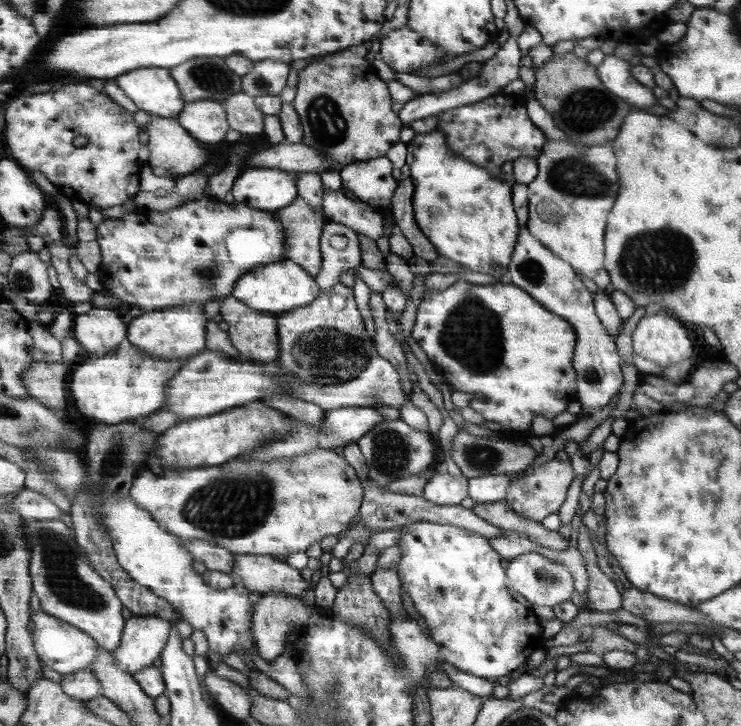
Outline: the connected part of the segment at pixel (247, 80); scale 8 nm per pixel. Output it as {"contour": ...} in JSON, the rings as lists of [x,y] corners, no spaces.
{"contour":[[[260,60],[254,64],[252,72],[243,78],[244,94],[256,98],[258,96],[279,96],[286,87],[290,66],[278,60]]]}

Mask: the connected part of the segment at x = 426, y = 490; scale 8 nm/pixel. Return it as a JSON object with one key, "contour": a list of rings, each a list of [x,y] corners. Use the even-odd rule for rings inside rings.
{"contour":[[[445,471],[434,473],[423,486],[422,496],[437,506],[458,506],[469,494],[468,478]]]}

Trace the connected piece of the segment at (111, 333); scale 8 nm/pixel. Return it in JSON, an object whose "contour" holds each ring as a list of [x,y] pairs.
{"contour":[[[93,307],[88,314],[74,315],[72,336],[80,343],[84,360],[98,360],[126,340],[126,324],[114,310]]]}

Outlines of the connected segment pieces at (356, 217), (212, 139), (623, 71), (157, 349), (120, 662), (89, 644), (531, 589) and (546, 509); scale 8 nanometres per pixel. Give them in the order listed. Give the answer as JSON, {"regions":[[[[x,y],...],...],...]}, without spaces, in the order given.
{"regions":[[[[331,189],[323,190],[322,205],[329,221],[347,226],[375,241],[382,238],[384,232],[383,210],[374,208],[359,199],[354,203],[344,195],[342,190]]],[[[212,100],[187,103],[176,119],[192,138],[208,147],[225,140],[226,132],[230,130],[224,104]]],[[[607,53],[597,69],[600,80],[608,90],[626,101],[629,106],[642,109],[658,105],[658,99],[653,94],[653,90],[635,79],[632,66],[626,58]]],[[[188,304],[164,308],[157,312],[142,313],[130,321],[128,331],[129,344],[152,356],[163,357],[164,360],[181,360],[193,357],[207,348],[207,325],[204,306]]],[[[132,615],[125,624],[123,642],[111,652],[115,665],[133,675],[137,670],[153,666],[168,642],[172,621],[156,616]]],[[[40,609],[38,612],[33,613],[33,622],[36,624],[35,629],[35,644],[42,662],[56,670],[62,676],[78,671],[88,671],[91,669],[94,657],[98,655],[100,647],[95,638],[89,634],[82,632],[79,628],[62,622]]],[[[536,552],[512,558],[508,563],[508,581],[519,597],[528,602],[530,606],[554,606],[570,599],[574,592],[574,579],[564,569],[562,564],[540,556]]],[[[556,458],[551,461],[546,460],[534,472],[515,478],[509,486],[504,501],[506,501],[510,510],[514,510],[514,514],[518,514],[526,520],[542,522],[549,515],[558,513],[564,500],[566,500],[566,492],[568,492],[574,477],[575,472],[570,461],[562,461]]]]}

